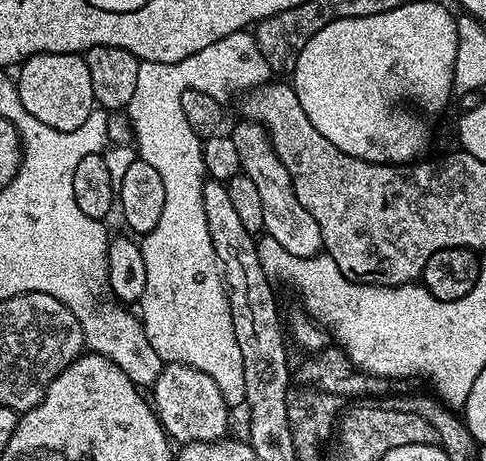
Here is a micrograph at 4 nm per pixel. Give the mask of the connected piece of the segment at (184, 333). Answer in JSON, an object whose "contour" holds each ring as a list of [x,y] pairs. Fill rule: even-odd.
{"contour":[[[244,29],[229,33],[229,37],[221,37],[221,41],[213,41],[213,45],[205,45],[205,49],[197,49],[197,53],[181,61],[140,62],[137,69],[137,89],[133,93],[133,101],[129,101],[125,109],[138,158],[153,165],[153,169],[161,173],[161,181],[165,184],[165,209],[161,209],[157,225],[153,225],[151,232],[141,239],[145,257],[145,293],[137,304],[138,318],[143,321],[149,345],[157,349],[164,361],[184,363],[193,369],[201,369],[201,373],[209,373],[209,377],[217,381],[217,389],[221,389],[227,406],[231,409],[235,409],[238,403],[240,406],[245,400],[245,369],[241,361],[241,345],[237,345],[237,337],[233,333],[231,310],[219,273],[219,262],[215,260],[213,253],[209,225],[205,225],[205,204],[201,201],[201,189],[205,182],[203,144],[201,137],[193,133],[193,129],[189,129],[189,121],[185,121],[183,95],[187,91],[200,91],[214,99],[227,101],[231,91],[238,89],[242,79],[266,80],[266,75],[269,75],[269,68],[265,57],[259,54],[255,36],[250,30]]]}

